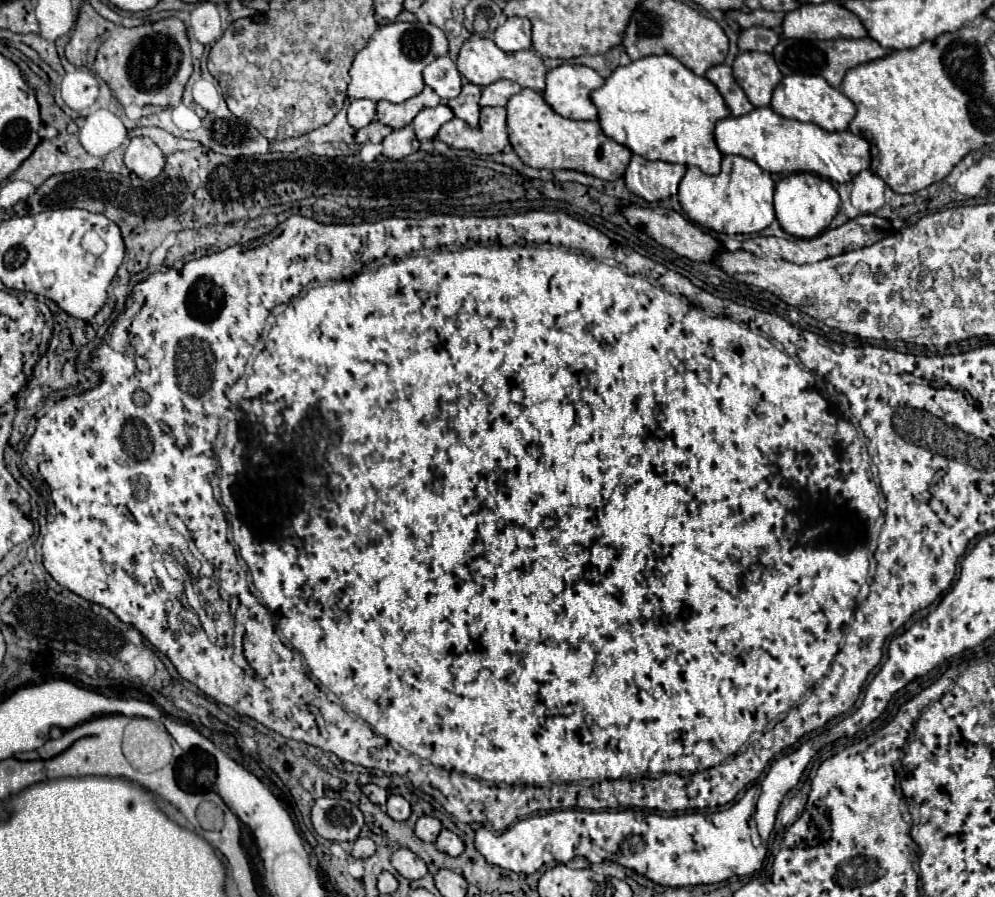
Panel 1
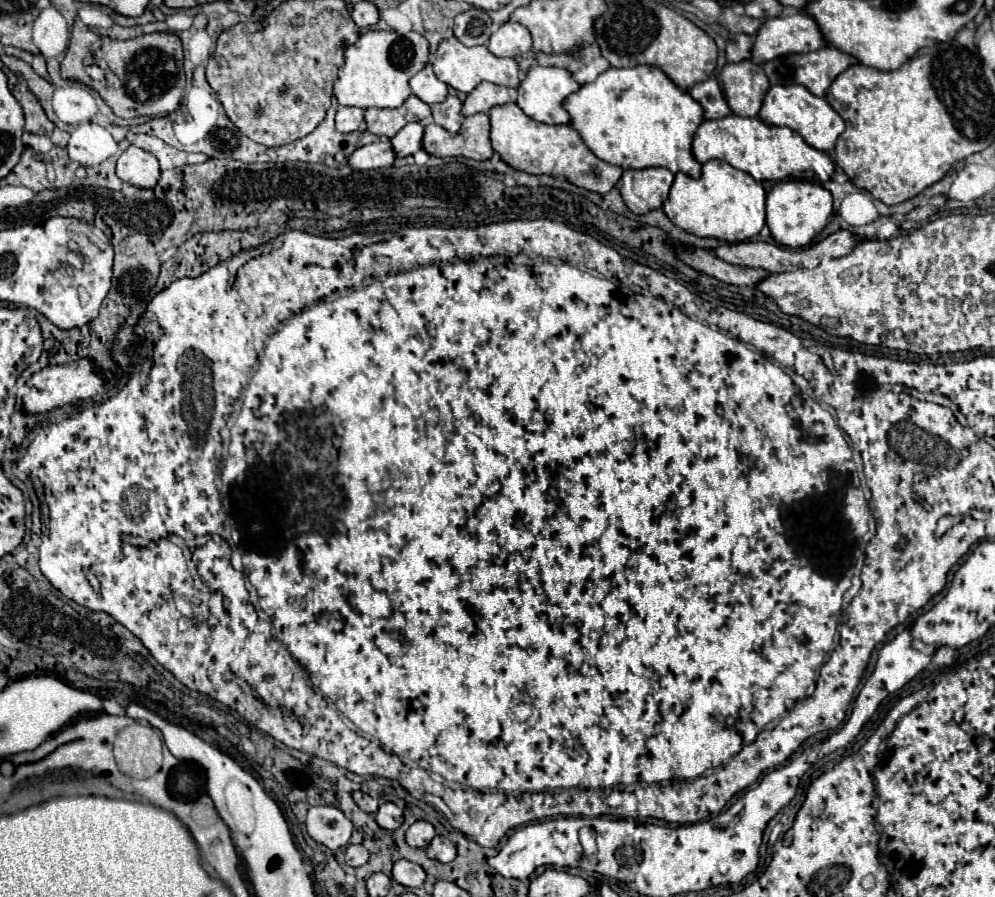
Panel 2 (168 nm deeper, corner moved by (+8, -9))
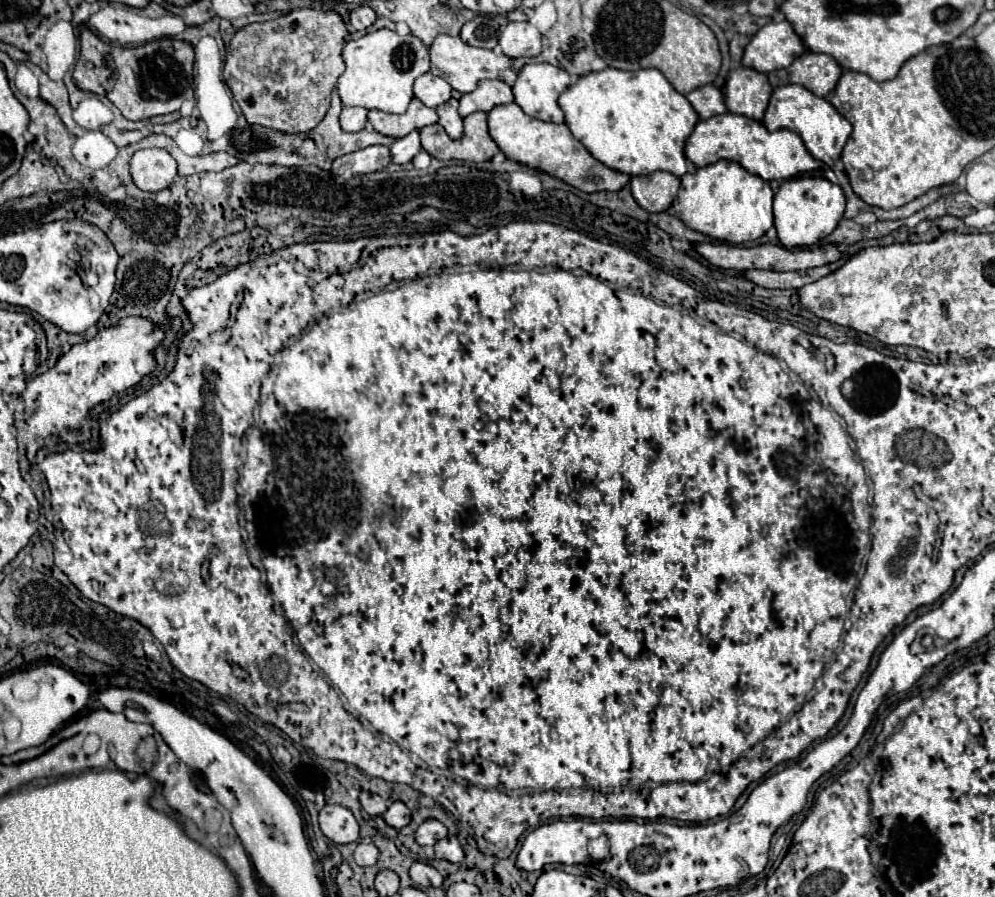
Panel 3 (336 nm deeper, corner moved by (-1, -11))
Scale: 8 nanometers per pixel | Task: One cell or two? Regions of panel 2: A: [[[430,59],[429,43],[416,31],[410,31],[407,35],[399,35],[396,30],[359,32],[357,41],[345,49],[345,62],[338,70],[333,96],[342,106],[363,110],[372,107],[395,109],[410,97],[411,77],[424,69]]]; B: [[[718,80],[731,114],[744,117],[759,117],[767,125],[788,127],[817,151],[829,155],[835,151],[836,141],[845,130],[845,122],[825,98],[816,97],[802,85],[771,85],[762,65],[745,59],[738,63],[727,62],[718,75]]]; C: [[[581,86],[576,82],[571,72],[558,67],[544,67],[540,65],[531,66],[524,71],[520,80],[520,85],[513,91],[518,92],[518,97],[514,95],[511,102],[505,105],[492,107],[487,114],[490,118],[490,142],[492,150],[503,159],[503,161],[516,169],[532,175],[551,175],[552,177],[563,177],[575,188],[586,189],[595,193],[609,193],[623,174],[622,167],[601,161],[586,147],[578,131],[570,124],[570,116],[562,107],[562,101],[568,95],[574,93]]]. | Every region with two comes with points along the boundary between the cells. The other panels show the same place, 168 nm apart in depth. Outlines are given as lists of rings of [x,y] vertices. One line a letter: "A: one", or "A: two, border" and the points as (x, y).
A: one
B: two, border (771, 85), (763, 96), (757, 116)
C: two, border (514, 100), (515, 104), (523, 112), (535, 120), (548, 124), (568, 124)

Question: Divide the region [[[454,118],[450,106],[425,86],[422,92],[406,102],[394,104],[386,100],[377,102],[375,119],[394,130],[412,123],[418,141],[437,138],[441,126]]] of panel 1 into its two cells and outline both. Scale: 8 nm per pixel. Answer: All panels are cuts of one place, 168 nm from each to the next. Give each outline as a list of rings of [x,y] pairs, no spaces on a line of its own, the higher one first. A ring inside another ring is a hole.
[[[425,86],[418,96],[410,98],[406,102],[400,104],[386,100],[377,102],[375,119],[394,130],[399,130],[412,123],[423,108],[438,106],[440,103],[443,103],[442,98],[432,88]]]
[[[440,103],[438,106],[423,108],[420,113],[412,120],[418,141],[437,138],[441,126],[447,124],[454,118],[450,106],[446,103]]]

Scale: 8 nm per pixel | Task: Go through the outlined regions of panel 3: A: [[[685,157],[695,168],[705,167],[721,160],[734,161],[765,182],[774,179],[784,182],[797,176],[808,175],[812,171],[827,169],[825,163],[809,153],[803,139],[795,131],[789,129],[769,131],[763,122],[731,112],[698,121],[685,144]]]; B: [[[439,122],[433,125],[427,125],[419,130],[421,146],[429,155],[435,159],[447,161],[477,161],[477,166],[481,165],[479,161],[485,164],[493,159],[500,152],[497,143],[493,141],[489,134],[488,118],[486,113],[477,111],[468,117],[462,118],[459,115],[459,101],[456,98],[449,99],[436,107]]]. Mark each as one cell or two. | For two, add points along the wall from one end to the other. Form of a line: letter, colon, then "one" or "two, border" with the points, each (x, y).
A: one
B: two, border (463, 118), (462, 134), (458, 138), (450, 138), (438, 122)

